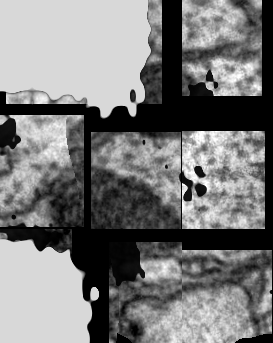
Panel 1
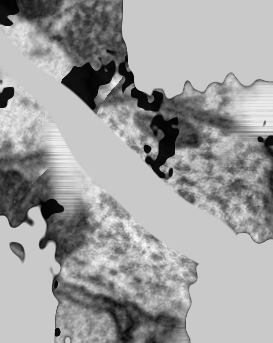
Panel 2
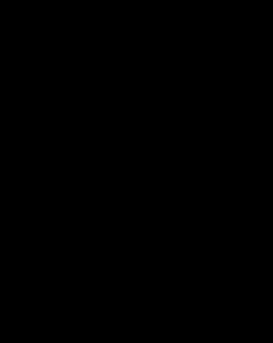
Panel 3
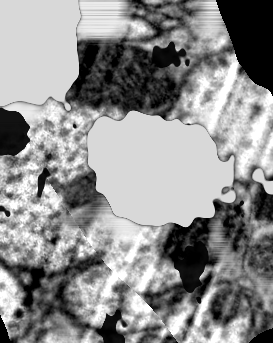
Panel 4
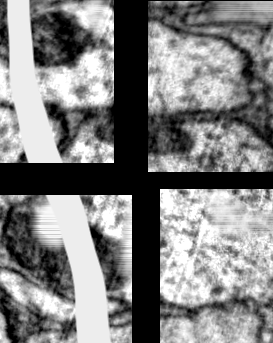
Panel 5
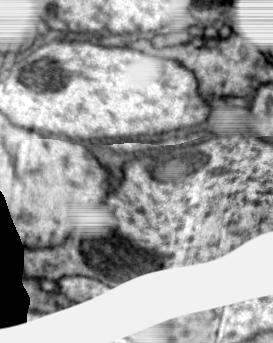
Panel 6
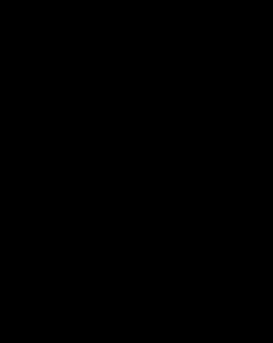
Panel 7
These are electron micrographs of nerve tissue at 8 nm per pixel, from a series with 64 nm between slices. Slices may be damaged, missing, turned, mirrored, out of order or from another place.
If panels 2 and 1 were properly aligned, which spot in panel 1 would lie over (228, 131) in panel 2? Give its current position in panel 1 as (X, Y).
(200, 60)

